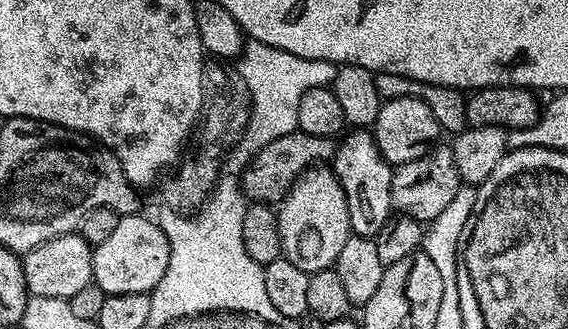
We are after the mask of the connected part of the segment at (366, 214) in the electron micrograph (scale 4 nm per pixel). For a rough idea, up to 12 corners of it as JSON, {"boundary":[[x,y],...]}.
{"boundary":[[368,130],[349,131],[330,167],[352,235],[375,238],[394,212],[394,168]]}

